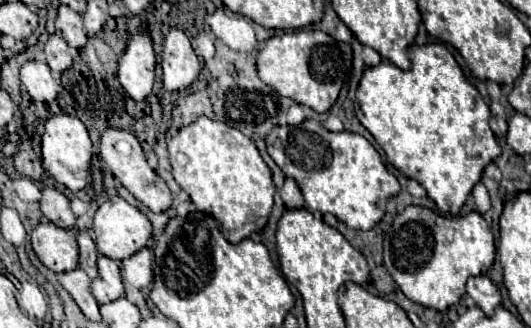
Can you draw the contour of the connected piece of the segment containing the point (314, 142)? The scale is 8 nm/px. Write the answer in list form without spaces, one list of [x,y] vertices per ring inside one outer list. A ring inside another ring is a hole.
[[[304,120],[298,126],[274,126],[266,138],[266,150],[268,150],[270,158],[278,164],[278,168],[284,172],[284,176],[296,180],[296,184],[300,186],[300,190],[304,194],[306,208],[310,212],[316,212],[316,210],[322,214],[330,212],[336,218],[340,218],[348,228],[356,228],[356,230],[374,228],[384,216],[388,198],[396,196],[400,192],[400,184],[398,184],[396,176],[392,172],[388,172],[380,154],[364,136],[352,134],[352,132],[334,134],[334,132],[328,132],[316,120]]]

